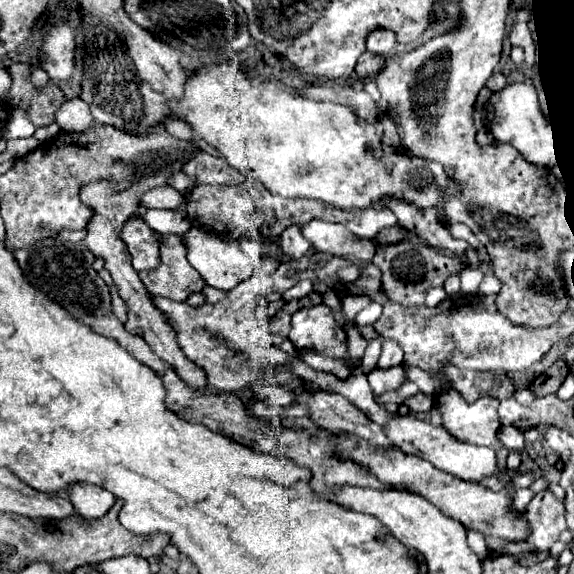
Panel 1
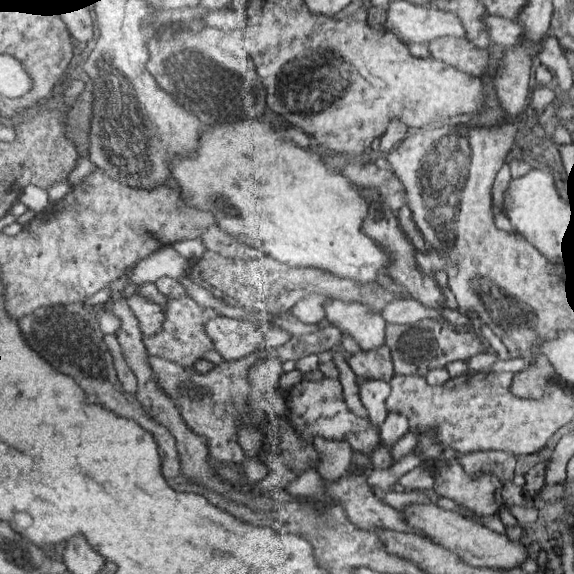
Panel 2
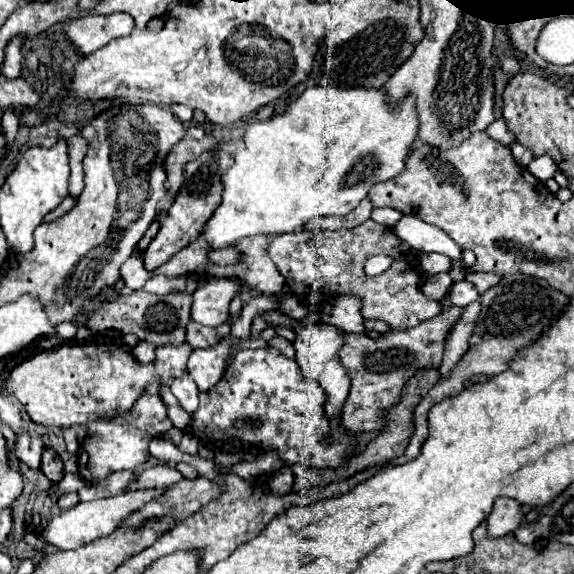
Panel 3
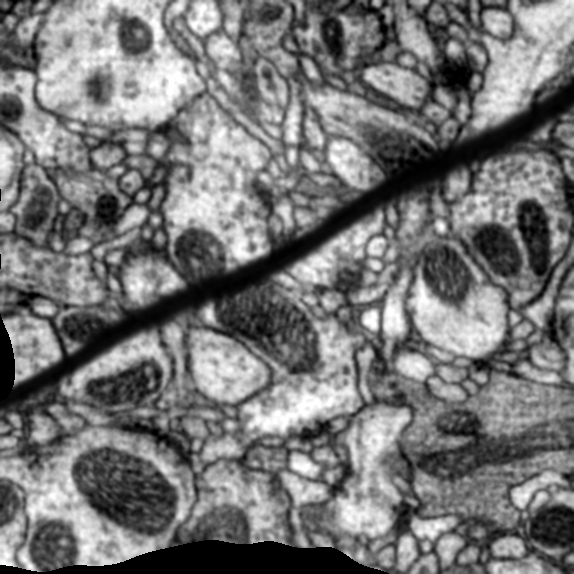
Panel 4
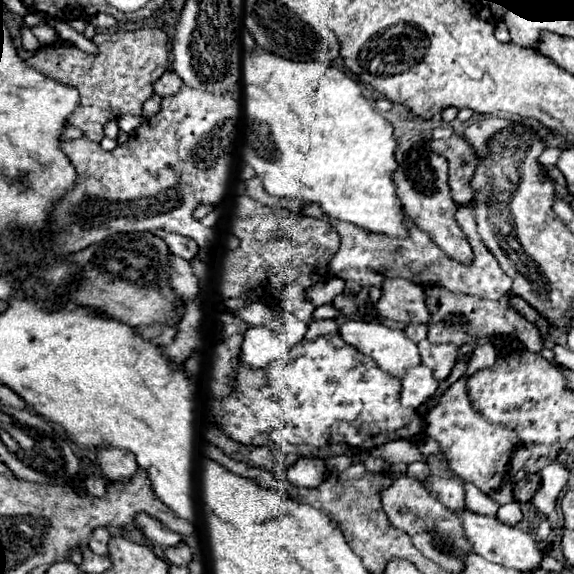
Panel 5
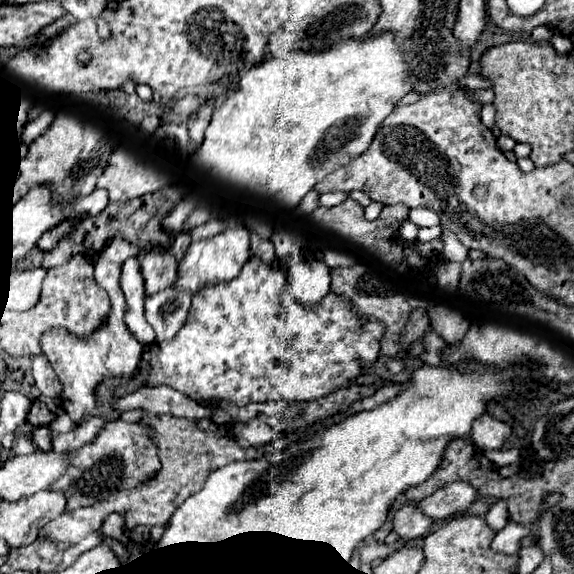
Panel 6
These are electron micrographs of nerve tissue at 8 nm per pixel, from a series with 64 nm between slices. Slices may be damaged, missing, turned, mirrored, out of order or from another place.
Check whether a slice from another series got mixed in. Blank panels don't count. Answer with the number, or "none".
4

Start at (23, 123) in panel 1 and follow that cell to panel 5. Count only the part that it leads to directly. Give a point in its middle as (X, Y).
(128, 125)

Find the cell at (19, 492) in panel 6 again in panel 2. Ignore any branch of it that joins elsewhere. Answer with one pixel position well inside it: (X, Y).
(478, 546)

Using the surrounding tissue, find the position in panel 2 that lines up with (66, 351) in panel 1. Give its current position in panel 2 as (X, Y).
(70, 414)

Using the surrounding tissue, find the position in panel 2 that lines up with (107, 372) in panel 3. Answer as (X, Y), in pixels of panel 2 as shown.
(472, 398)

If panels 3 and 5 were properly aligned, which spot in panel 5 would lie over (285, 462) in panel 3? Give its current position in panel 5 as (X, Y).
(300, 446)

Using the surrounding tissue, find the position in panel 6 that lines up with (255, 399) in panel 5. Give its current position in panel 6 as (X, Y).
(309, 352)

